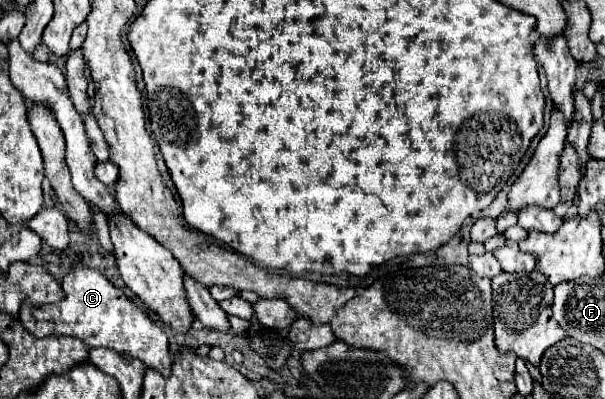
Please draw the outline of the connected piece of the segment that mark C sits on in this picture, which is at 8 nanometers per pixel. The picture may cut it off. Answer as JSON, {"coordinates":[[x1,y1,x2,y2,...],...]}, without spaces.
{"coordinates":[[77,267,63,277,61,285,65,291,63,301,51,305,33,305,31,301,25,301,21,305,19,319,33,337,47,335,77,337,89,349,109,347,119,353,129,353,141,359,147,367,157,369,165,377,171,373,171,355,165,331,107,277,103,277,93,267]]}

